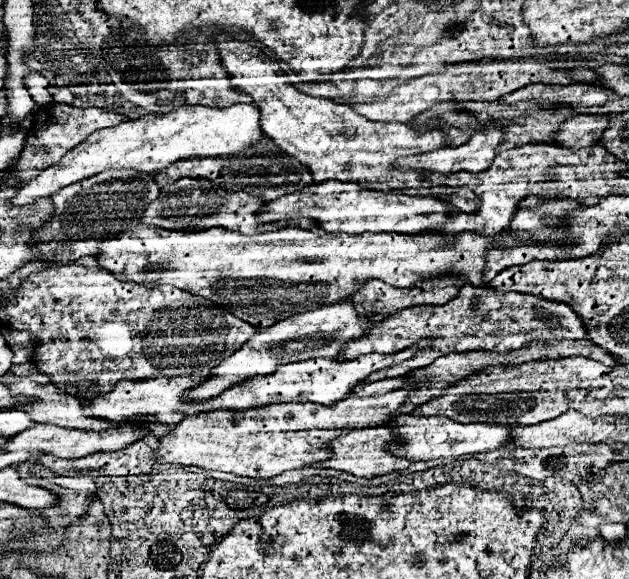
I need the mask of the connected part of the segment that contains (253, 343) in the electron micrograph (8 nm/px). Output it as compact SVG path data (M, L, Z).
M339 302L311 312L293 314L285 320L275 322L265 332L255 332L235 354L223 358L215 368L211 368L201 384L187 390L183 402L207 402L227 388L233 388L253 376L269 374L269 370L275 370L275 366L281 364L301 362L309 358L335 358L343 344L359 338L363 332L367 332L367 328L371 328L371 324L375 322L369 316L359 316L359 312L351 308L351 302Z

